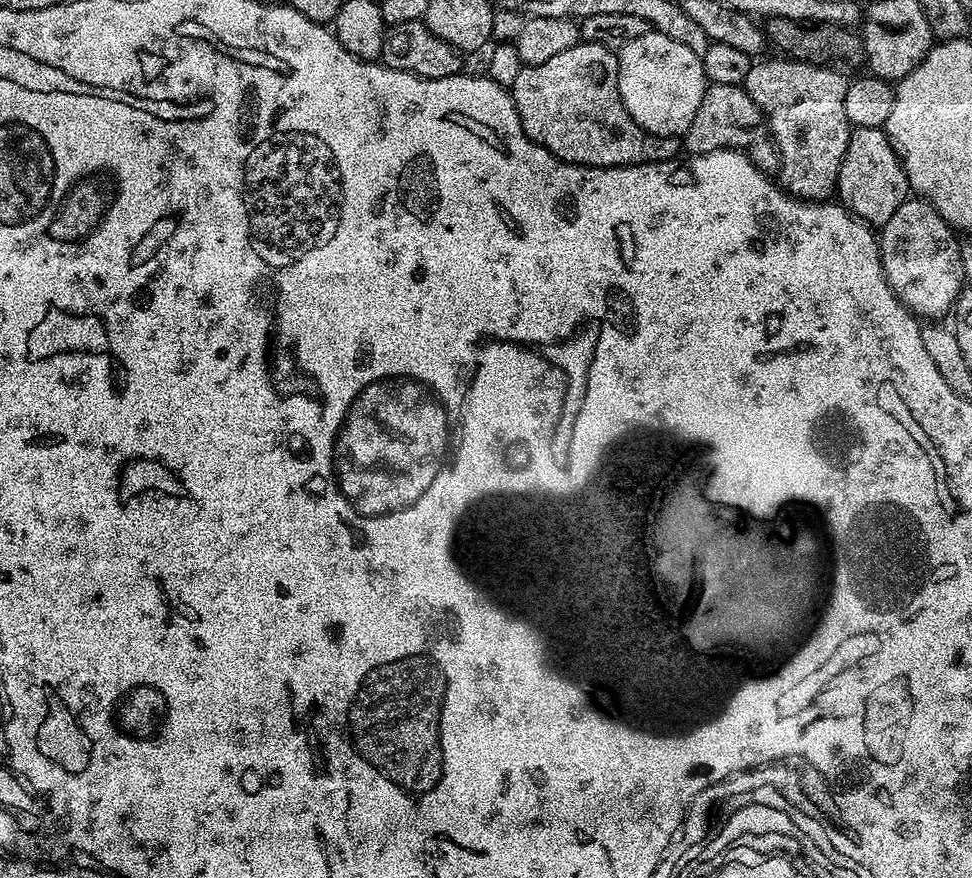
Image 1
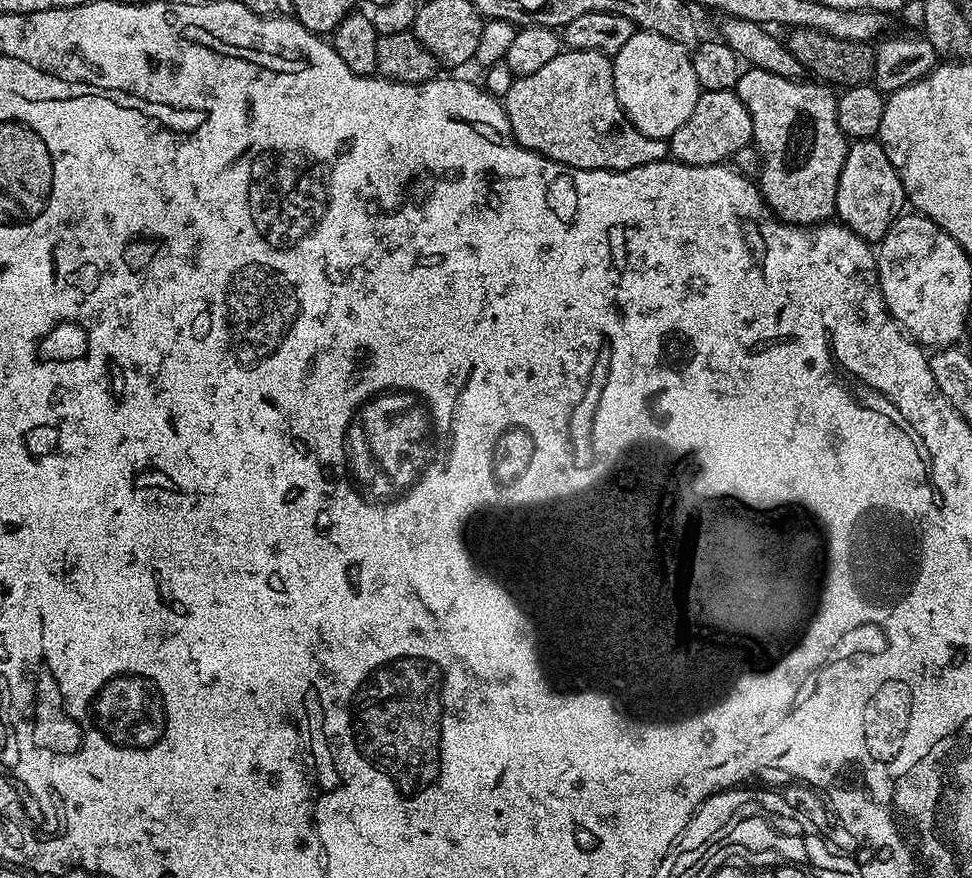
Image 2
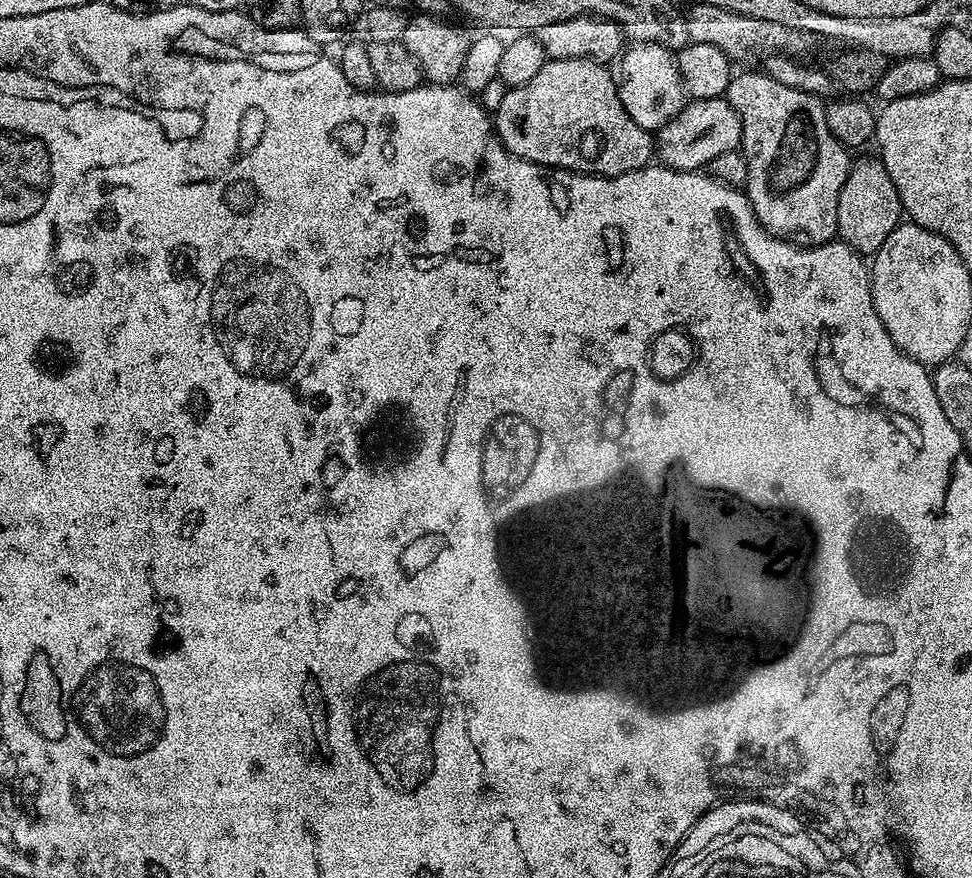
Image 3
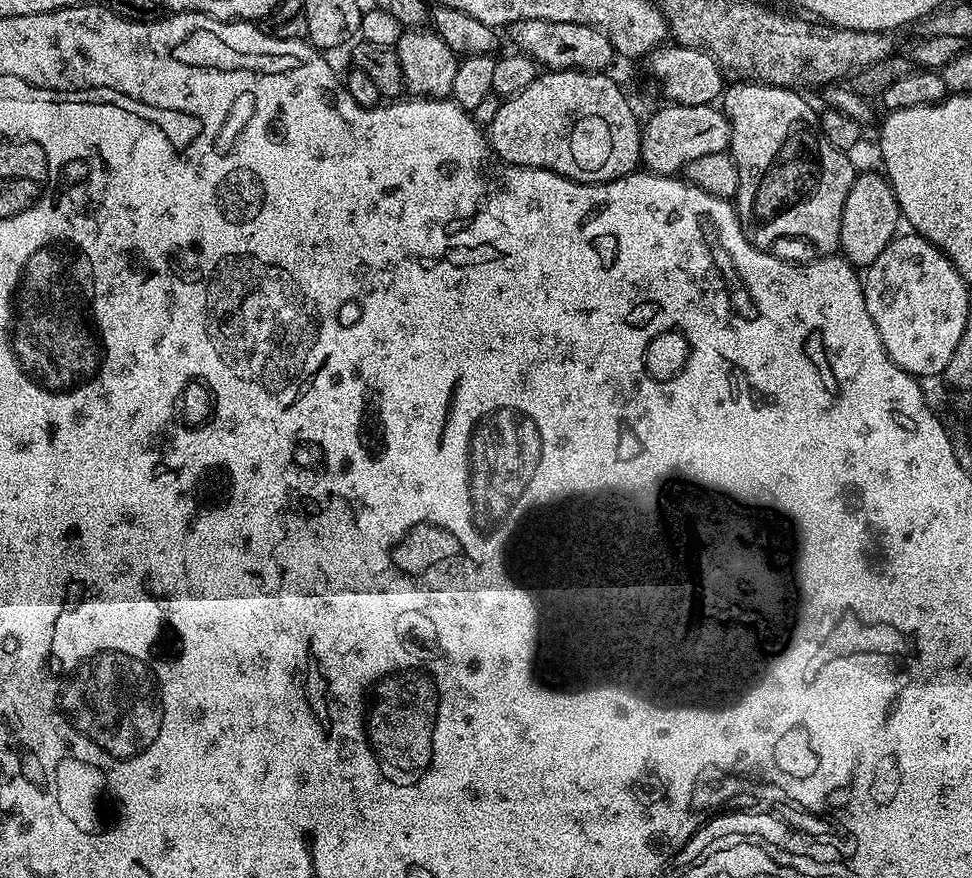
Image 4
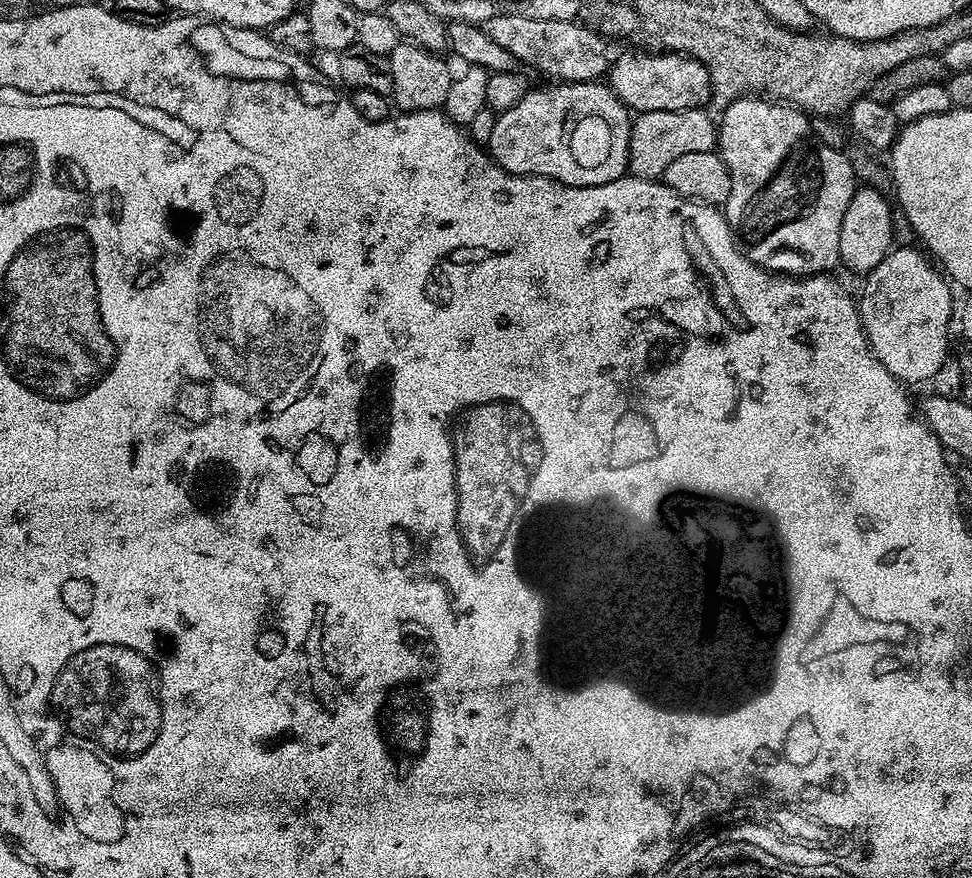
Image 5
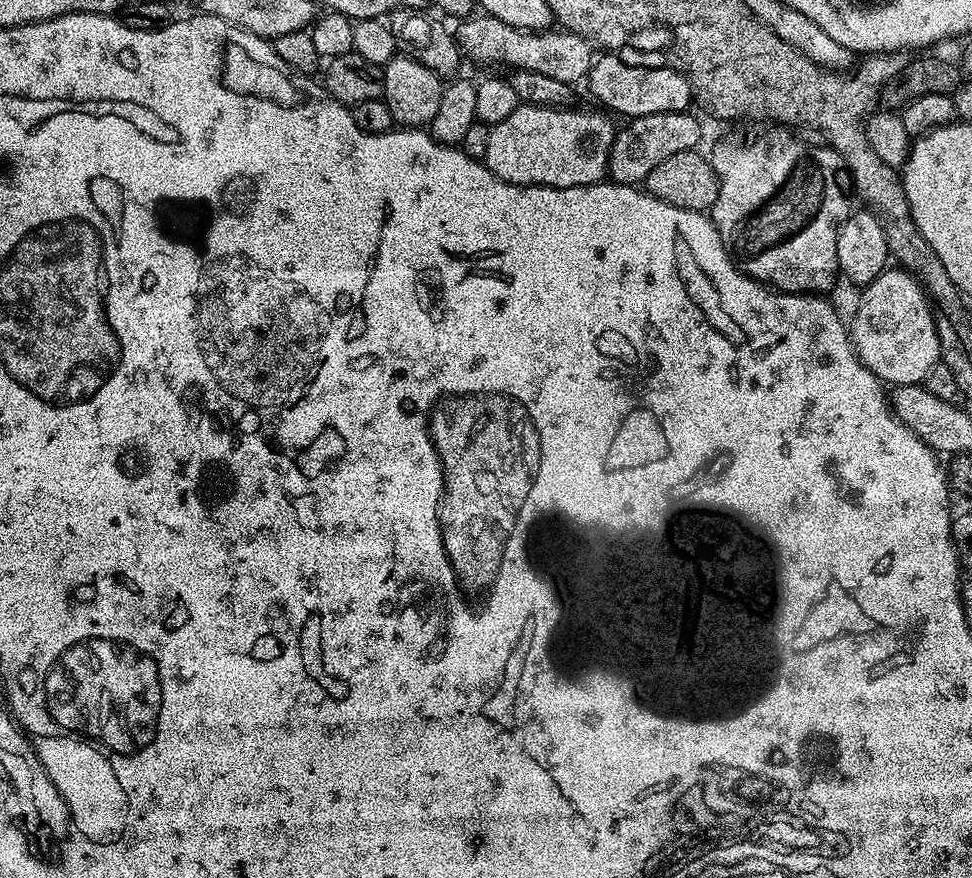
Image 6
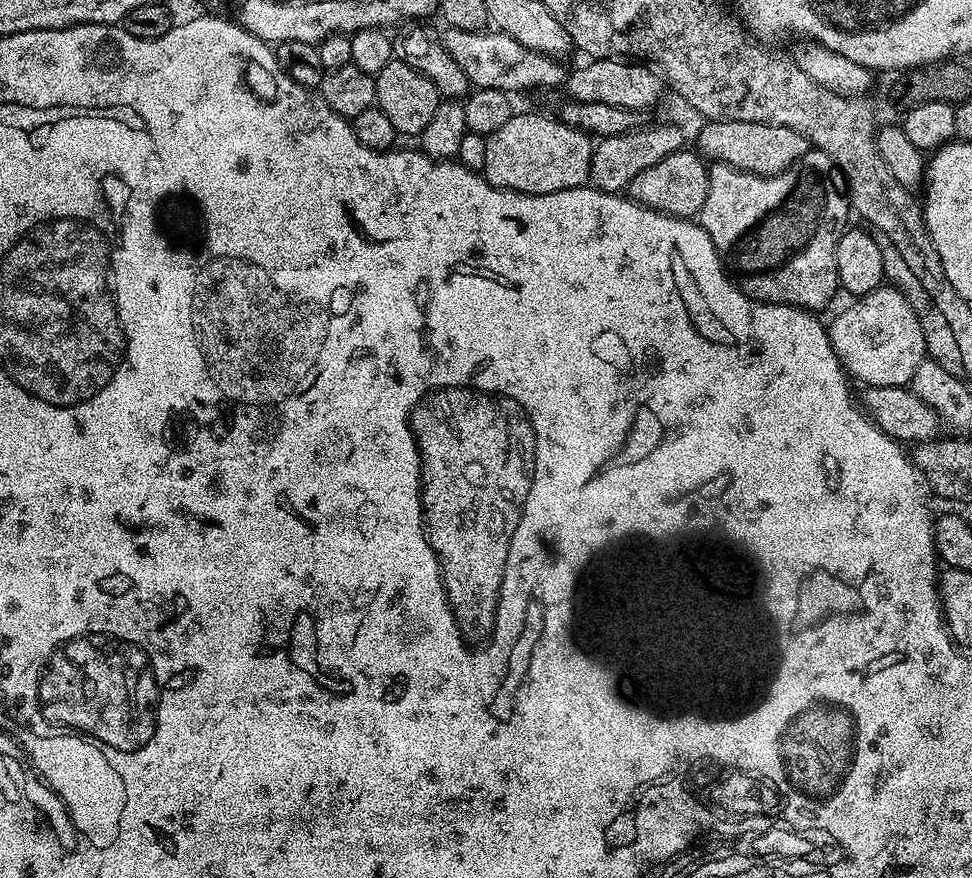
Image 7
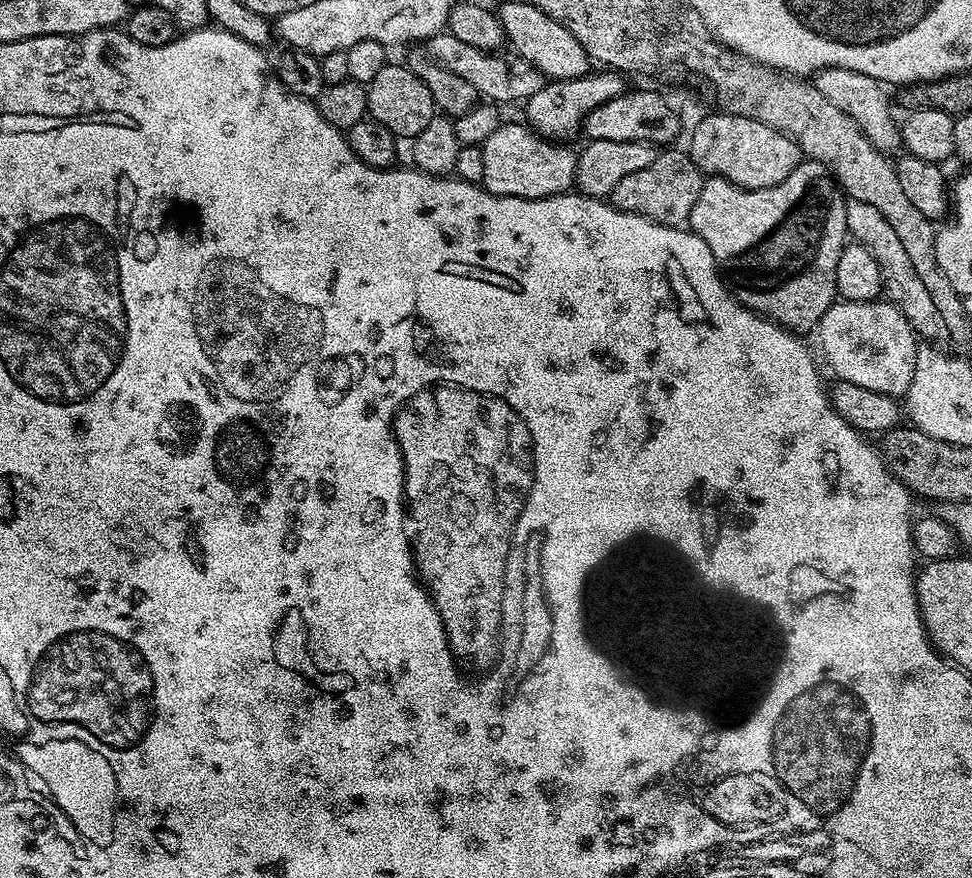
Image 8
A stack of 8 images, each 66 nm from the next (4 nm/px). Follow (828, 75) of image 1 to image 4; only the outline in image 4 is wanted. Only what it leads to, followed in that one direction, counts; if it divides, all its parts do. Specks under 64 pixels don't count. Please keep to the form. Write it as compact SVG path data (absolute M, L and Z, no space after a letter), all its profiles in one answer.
M732 82L725 87L723 93L722 93L722 111L725 116L728 117L728 124L732 128L732 142L730 145L730 155L732 158L732 161L736 163L738 166L738 182L740 185L738 186L738 190L736 191L735 197L734 197L734 207L736 209L736 212L740 215L740 225L742 226L742 230L744 231L745 236L748 237L748 241L750 243L756 245L758 248L767 249L769 246L771 248L771 251L775 253L777 256L781 256L784 260L791 260L793 262L807 262L813 257L817 255L817 253L820 254L832 254L837 251L840 247L840 219L842 218L842 206L846 206L846 194L850 194L850 186L854 186L854 182L856 181L857 175L858 175L858 168L855 168L854 165L852 165L852 156L849 155L849 153L846 152L839 152L837 148L834 146L830 146L830 142L826 142L826 138L822 134L822 130L820 129L820 112L817 111L817 109L812 109L810 105L807 104L806 101L803 100L802 97L799 96L799 91L793 90L792 88L779 88L778 86L774 86L773 84L762 84L759 82Z

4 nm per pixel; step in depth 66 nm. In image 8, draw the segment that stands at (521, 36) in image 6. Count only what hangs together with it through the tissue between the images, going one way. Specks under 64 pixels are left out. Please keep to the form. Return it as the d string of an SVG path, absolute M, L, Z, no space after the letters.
M447 30L437 32L435 36L429 36L426 41L426 51L428 56L446 70L466 78L485 101L495 102L500 106L516 103L519 105L521 102L526 102L534 94L538 94L538 90L542 90L546 82L544 75L534 66L530 66L530 62L526 62L522 57L515 54L504 57L500 56L504 54L484 52L478 46L469 46L461 39L454 38Z

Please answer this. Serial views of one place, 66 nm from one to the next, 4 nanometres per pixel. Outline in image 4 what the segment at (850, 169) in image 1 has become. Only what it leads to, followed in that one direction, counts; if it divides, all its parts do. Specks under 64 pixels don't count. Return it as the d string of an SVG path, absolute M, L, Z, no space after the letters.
M861 171L854 186L850 186L850 194L846 194L846 206L842 206L839 251L844 259L860 270L867 269L874 258L886 250L888 243L898 235L896 227L902 224L900 204L896 201L892 185L887 176L876 172Z

